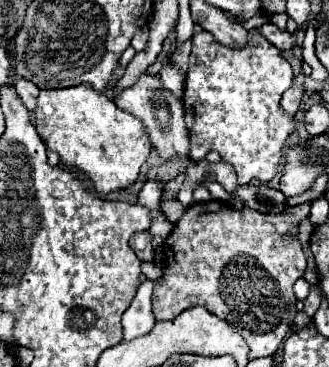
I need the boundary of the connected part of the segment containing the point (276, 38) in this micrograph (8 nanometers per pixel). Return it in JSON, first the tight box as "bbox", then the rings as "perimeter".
{"bbox":[259,23,295,53],"perimeter":[[[265,23],[263,27],[259,27],[259,31],[261,31],[261,35],[265,35],[265,37],[267,37],[279,51],[283,51],[283,53],[291,51],[293,45],[295,45],[293,35],[291,35],[289,31],[279,31],[273,23]]]}

